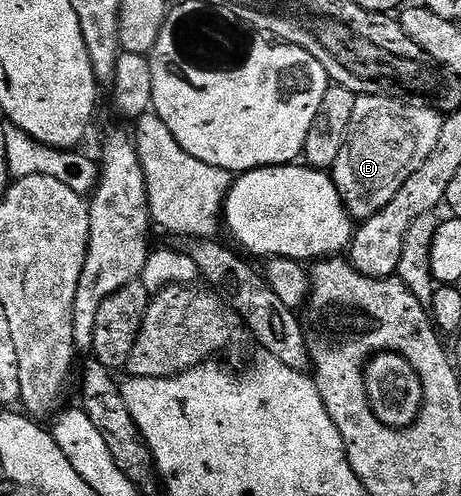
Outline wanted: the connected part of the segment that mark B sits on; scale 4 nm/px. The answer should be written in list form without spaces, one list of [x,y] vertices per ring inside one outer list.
[[[400,95],[357,96],[354,111],[350,111],[346,143],[342,143],[342,151],[330,170],[336,191],[353,222],[378,215],[378,211],[402,191],[406,179],[430,159],[430,151],[438,144],[445,114],[439,108],[431,109],[412,100],[416,99],[405,99]]]

